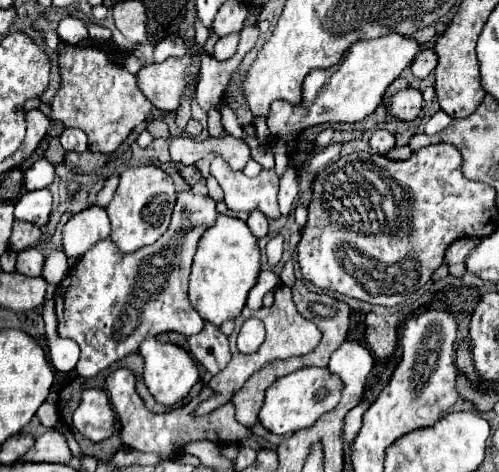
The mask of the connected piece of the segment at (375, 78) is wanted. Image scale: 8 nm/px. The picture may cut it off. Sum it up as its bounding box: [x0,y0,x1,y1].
[268,32,420,140]

